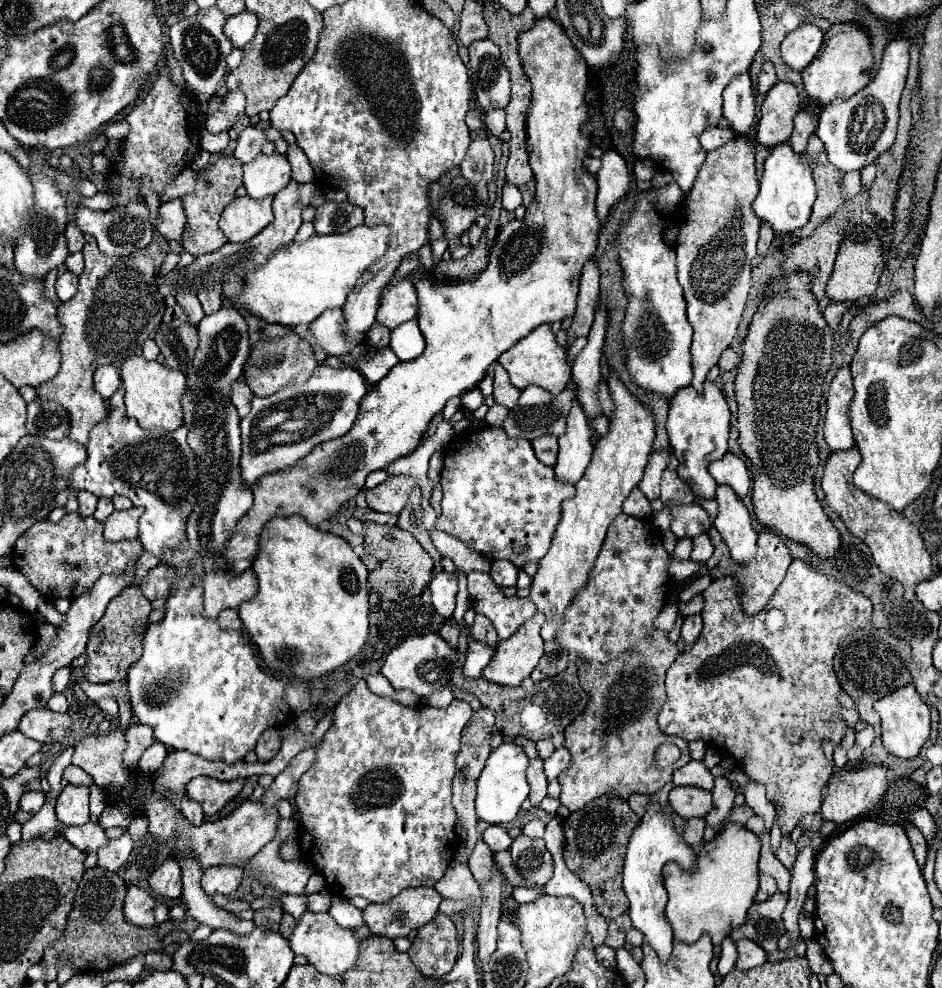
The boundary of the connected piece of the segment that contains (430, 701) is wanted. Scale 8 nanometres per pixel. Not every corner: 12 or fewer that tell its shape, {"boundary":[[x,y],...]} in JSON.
{"boundary":[[435,690],[425,704],[433,708],[449,706],[451,690]]}

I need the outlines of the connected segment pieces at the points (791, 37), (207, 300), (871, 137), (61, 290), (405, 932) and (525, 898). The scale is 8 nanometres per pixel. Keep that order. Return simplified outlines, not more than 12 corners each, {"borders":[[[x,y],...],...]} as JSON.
{"borders":[[[803,24],[785,36],[781,56],[803,72],[821,48],[823,32]],[[221,284],[201,288],[197,296],[205,314],[221,308]],[[909,40],[887,44],[877,76],[819,116],[841,172],[863,170],[897,134]],[[59,274],[55,290],[61,302],[77,292],[77,276]],[[407,888],[387,904],[369,904],[371,936],[409,936],[437,914],[433,888]],[[515,888],[511,896],[517,904],[539,898],[537,890]]]}

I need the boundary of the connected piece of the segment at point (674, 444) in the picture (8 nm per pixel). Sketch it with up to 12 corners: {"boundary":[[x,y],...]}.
{"boundary":[[713,382],[681,388],[667,434],[679,476],[715,498],[731,412]]}

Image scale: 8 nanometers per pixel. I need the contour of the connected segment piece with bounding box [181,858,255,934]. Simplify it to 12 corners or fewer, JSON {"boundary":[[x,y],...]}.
{"boundary":[[185,858],[187,914],[211,928],[249,934],[255,924],[221,910],[201,890],[201,868]]}

